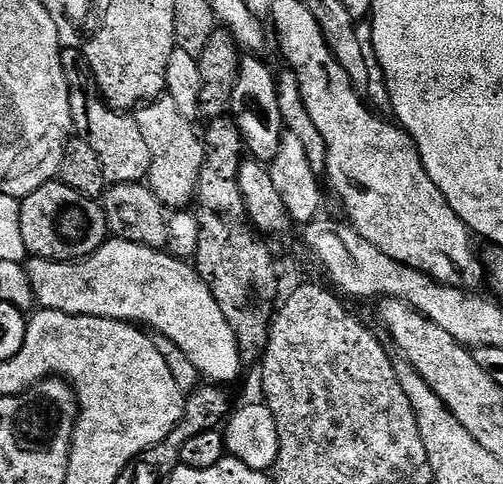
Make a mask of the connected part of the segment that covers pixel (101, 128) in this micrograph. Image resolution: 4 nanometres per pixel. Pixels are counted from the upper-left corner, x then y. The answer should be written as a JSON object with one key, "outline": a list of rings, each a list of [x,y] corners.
{"outline":[[[63,50],[62,68],[70,90],[74,131],[98,154],[104,173],[112,177],[115,184],[142,183],[150,174],[150,154],[144,133],[140,133],[137,118],[116,111],[106,104],[98,92],[92,69],[77,50]]]}

